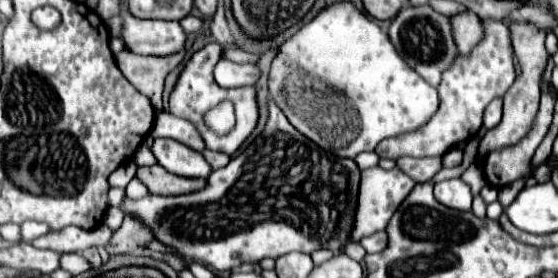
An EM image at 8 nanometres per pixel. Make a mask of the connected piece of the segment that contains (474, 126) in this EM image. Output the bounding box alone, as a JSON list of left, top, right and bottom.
[375,18,515,160]

